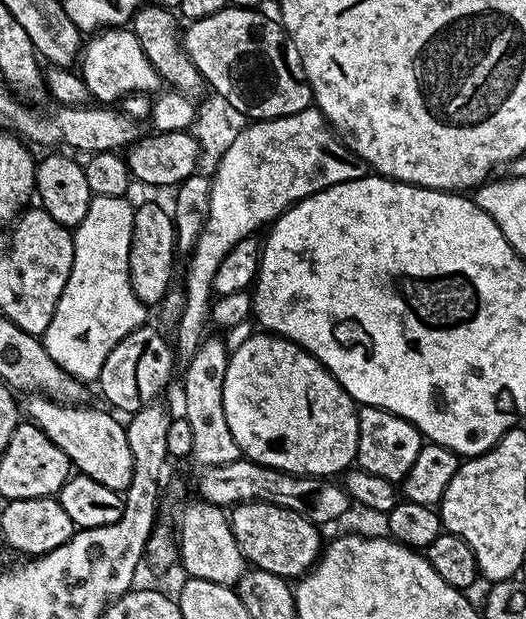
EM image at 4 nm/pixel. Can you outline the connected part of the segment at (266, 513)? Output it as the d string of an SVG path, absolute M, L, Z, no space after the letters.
M241 503L230 512L231 532L252 568L291 581L315 566L321 554L320 528L303 515L268 503Z

